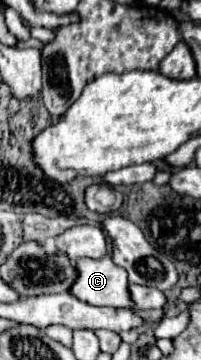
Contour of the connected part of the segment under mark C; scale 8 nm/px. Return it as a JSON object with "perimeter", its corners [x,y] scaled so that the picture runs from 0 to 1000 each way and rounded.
{"perimeter":[[[542,708],[522,719],[393,719],[383,775],[343,814],[443,847],[542,847],[542,853],[662,853],[642,842],[622,747],[582,742]]]}

